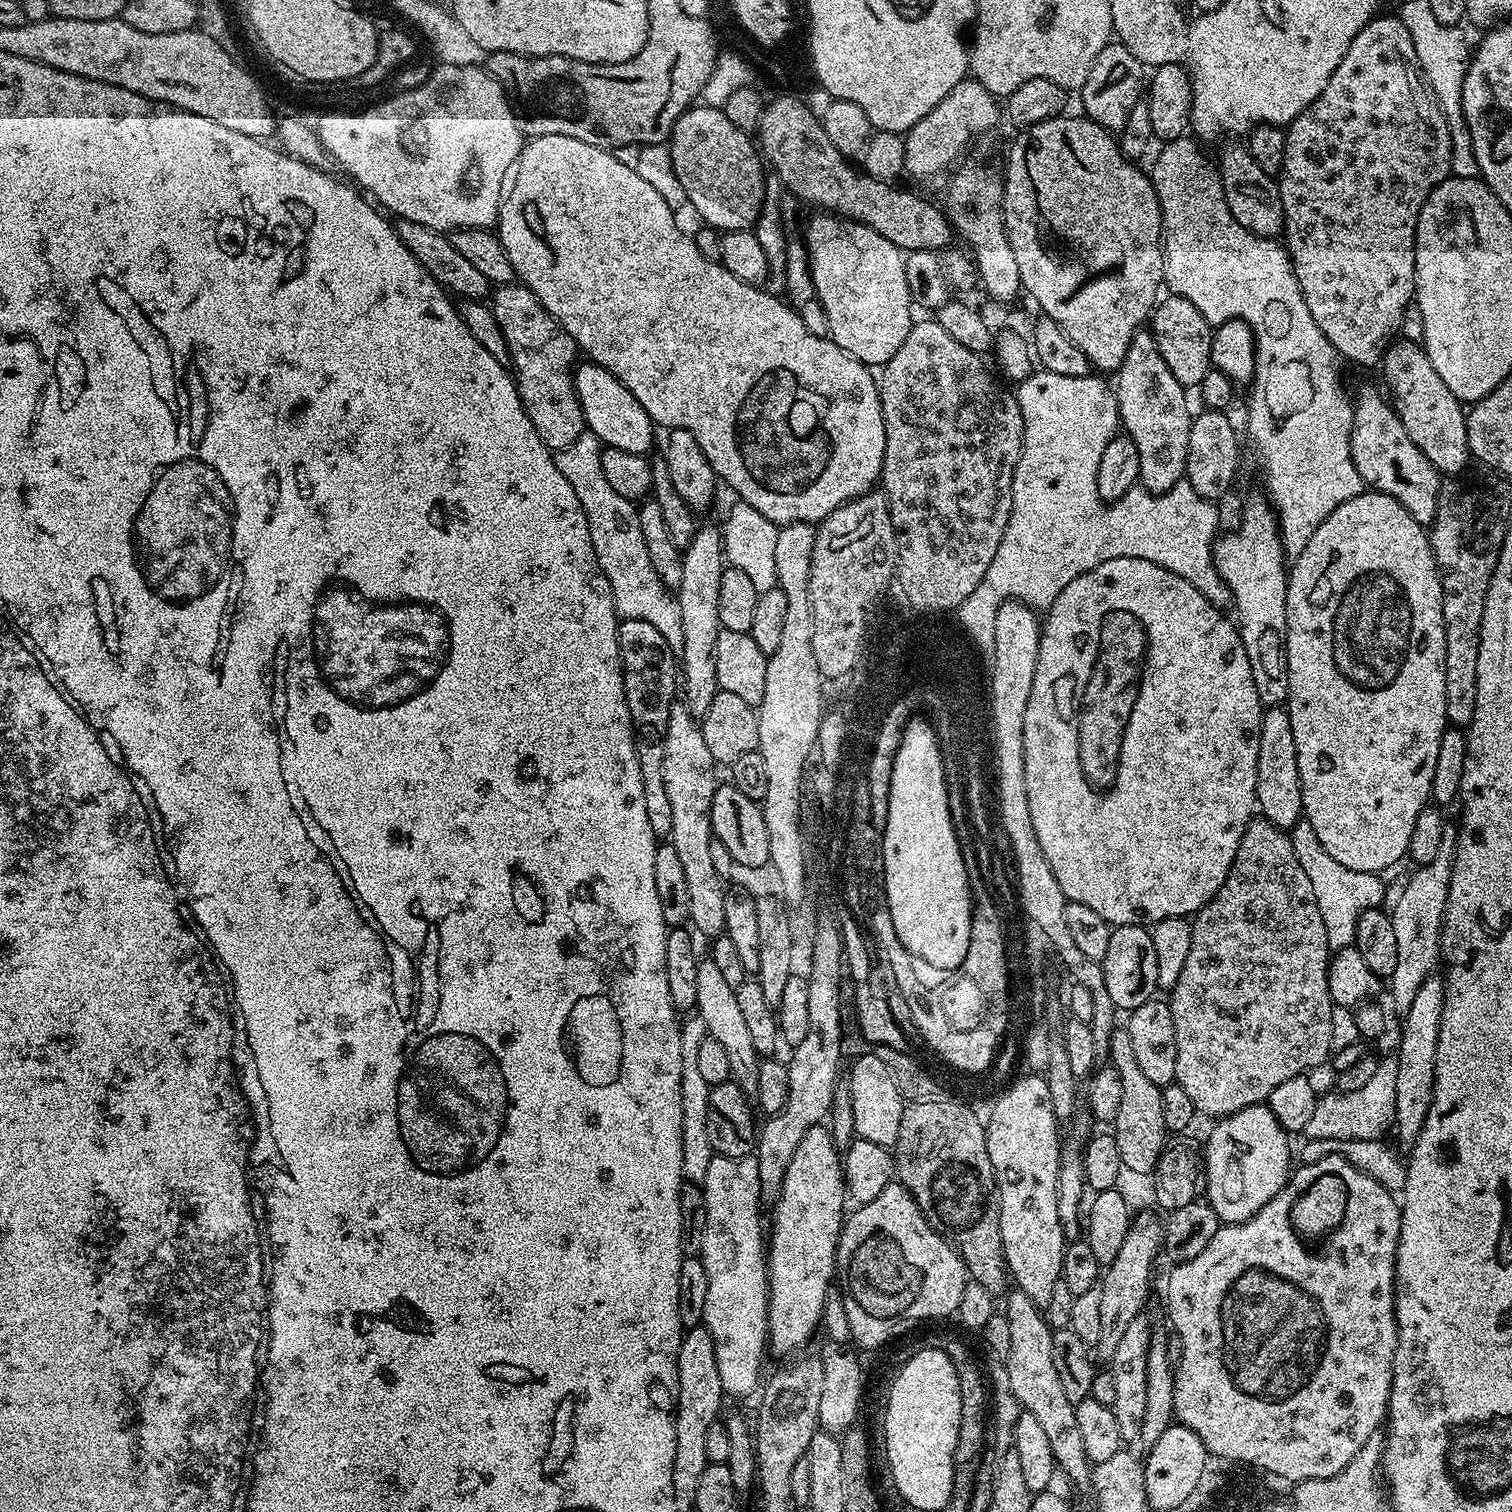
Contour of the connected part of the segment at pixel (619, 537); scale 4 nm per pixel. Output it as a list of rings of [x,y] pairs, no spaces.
[[[585,430],[570,446],[555,449],[556,465],[558,470],[566,477],[566,482],[574,486],[574,494],[578,494],[578,502],[582,502],[582,510],[586,514],[586,522],[590,526],[590,542],[594,546],[594,554],[600,563],[600,569],[606,574],[610,582],[610,590],[614,598],[616,614],[620,620],[637,620],[638,622],[650,622],[666,642],[677,650],[682,646],[682,610],[678,610],[678,602],[675,595],[654,574],[654,566],[650,562],[650,553],[646,551],[646,538],[642,538],[642,526],[638,522],[638,508],[633,501],[622,498],[618,490],[610,487],[606,482],[606,474],[602,474],[602,458],[600,457],[602,445],[593,432]]]

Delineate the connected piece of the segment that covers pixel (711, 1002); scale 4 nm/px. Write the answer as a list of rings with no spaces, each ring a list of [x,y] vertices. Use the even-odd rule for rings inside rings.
[[[710,958],[701,959],[698,966],[698,998],[694,1012],[704,1021],[707,1035],[712,1036],[716,1042],[726,1047],[733,1083],[739,1085],[749,1096],[755,1095],[760,1057],[754,1050],[747,1023],[738,1006],[735,988],[727,985],[722,973],[718,971],[718,966],[714,966]]]

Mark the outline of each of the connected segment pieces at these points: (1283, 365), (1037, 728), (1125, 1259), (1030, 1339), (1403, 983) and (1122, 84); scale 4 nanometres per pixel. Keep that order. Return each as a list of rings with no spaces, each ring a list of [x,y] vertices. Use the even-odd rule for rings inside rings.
[[[1188,134],[1179,136],[1176,140],[1167,141],[1161,147],[1164,149],[1157,154],[1152,168],[1150,167],[1150,179],[1158,194],[1160,213],[1164,223],[1162,241],[1164,246],[1164,284],[1171,295],[1181,296],[1186,298],[1186,302],[1192,303],[1198,310],[1198,314],[1202,314],[1202,318],[1206,318],[1209,326],[1219,326],[1226,323],[1227,320],[1241,320],[1248,324],[1248,329],[1256,340],[1256,368],[1252,371],[1250,381],[1252,393],[1248,396],[1248,440],[1252,443],[1253,450],[1256,451],[1256,460],[1260,463],[1261,474],[1264,475],[1264,488],[1268,491],[1269,497],[1267,496],[1267,499],[1270,501],[1280,525],[1280,543],[1284,545],[1285,557],[1295,558],[1298,554],[1302,554],[1302,550],[1306,550],[1306,542],[1310,542],[1310,538],[1314,538],[1314,530],[1318,530],[1318,526],[1322,526],[1322,522],[1326,522],[1326,518],[1330,518],[1330,514],[1334,510],[1338,510],[1338,506],[1342,506],[1342,502],[1350,502],[1350,498],[1360,496],[1366,490],[1364,479],[1358,474],[1350,454],[1352,404],[1349,397],[1348,400],[1344,397],[1344,388],[1340,385],[1342,360],[1341,357],[1337,356],[1334,346],[1330,346],[1326,334],[1322,334],[1322,330],[1318,330],[1318,322],[1314,322],[1314,318],[1310,315],[1310,309],[1306,306],[1300,293],[1298,278],[1292,272],[1292,259],[1288,256],[1287,247],[1279,239],[1256,236],[1250,230],[1246,230],[1246,226],[1242,226],[1236,221],[1234,214],[1230,214],[1230,210],[1226,206],[1224,187],[1218,175],[1217,165],[1213,161],[1211,164],[1204,157],[1204,152],[1199,146],[1201,147]]]
[[[1110,558],[1110,562],[1102,562],[1102,566],[1094,566],[1086,574],[1074,578],[1058,598],[1046,609],[1040,629],[1040,645],[1034,670],[1034,680],[1030,686],[1030,700],[1026,702],[1026,718],[1022,718],[1022,750],[1024,751],[1024,769],[1026,770],[1026,798],[1030,802],[1030,819],[1034,822],[1034,834],[1038,834],[1038,846],[1042,846],[1042,854],[1046,854],[1046,862],[1050,862],[1050,870],[1054,870],[1054,878],[1058,878],[1058,886],[1062,886],[1062,894],[1069,902],[1082,902],[1082,906],[1090,906],[1101,918],[1113,926],[1118,924],[1143,924],[1151,926],[1166,918],[1191,917],[1199,912],[1214,894],[1226,882],[1230,874],[1230,866],[1234,862],[1234,854],[1238,854],[1238,846],[1242,842],[1242,834],[1246,826],[1254,819],[1256,806],[1256,767],[1258,766],[1258,746],[1260,745],[1260,718],[1262,705],[1258,686],[1254,686],[1254,674],[1250,674],[1250,658],[1246,658],[1246,646],[1242,646],[1242,638],[1231,619],[1228,620],[1221,609],[1216,608],[1198,589],[1190,586],[1186,578],[1178,578],[1170,570],[1162,566],[1154,566],[1154,562],[1142,558]]]
[[[1136,1212],[1132,1224],[1128,1227],[1126,1242],[1122,1242],[1122,1250],[1118,1250],[1118,1258],[1110,1262],[1099,1277],[1100,1293],[1100,1336],[1094,1346],[1097,1361],[1111,1362],[1114,1350],[1118,1350],[1118,1342],[1122,1342],[1122,1334],[1145,1311],[1144,1303],[1148,1300],[1148,1291],[1152,1288],[1152,1267],[1156,1264],[1156,1255],[1161,1255],[1164,1242],[1164,1226],[1161,1217],[1152,1212]]]
[[[1012,1290],[1007,1293],[1008,1301],[1002,1308],[1002,1315],[1010,1322],[1010,1354],[1006,1387],[1026,1412],[1032,1412],[1038,1418],[1042,1430],[1046,1430],[1046,1439],[1050,1441],[1050,1450],[1054,1450],[1057,1465],[1072,1480],[1087,1481],[1090,1465],[1086,1450],[1082,1450],[1082,1434],[1078,1430],[1076,1405],[1066,1398],[1062,1391],[1062,1381],[1054,1367],[1052,1350],[1053,1329],[1045,1320],[1045,1313],[1024,1292]]]
[[[1445,827],[1442,834],[1442,846],[1438,846],[1438,854],[1434,862],[1421,864],[1416,873],[1404,884],[1396,905],[1390,908],[1394,935],[1398,941],[1398,962],[1394,966],[1394,974],[1387,981],[1386,988],[1392,991],[1392,1004],[1400,1014],[1405,1014],[1413,1005],[1414,994],[1428,976],[1433,975],[1435,966],[1441,959],[1440,928],[1444,925],[1446,898],[1452,873],[1452,854],[1456,850],[1457,829]]]
[[[1109,42],[1098,54],[1094,66],[1090,66],[1090,74],[1086,74],[1086,82],[1078,89],[1083,115],[1102,126],[1107,132],[1119,134],[1126,126],[1136,103],[1146,92],[1146,66],[1135,54],[1119,42]]]

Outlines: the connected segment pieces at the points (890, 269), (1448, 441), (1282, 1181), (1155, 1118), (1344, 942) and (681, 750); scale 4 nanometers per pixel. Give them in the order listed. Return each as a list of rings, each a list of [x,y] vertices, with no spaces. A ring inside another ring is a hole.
[[[816,214],[808,224],[808,268],[812,271],[814,299],[826,310],[828,336],[842,350],[869,366],[882,366],[906,342],[914,323],[913,300],[906,284],[905,253],[882,238],[878,230],[858,223],[857,220],[841,218],[835,214]]]
[[[1400,338],[1389,344],[1384,352],[1383,368],[1384,380],[1388,383],[1387,395],[1406,434],[1410,434],[1410,442],[1430,458],[1437,472],[1456,474],[1452,472],[1462,471],[1470,461],[1466,412],[1450,386],[1438,378],[1438,370],[1434,370],[1434,362],[1430,362],[1428,353],[1417,341]]]
[[[1267,1103],[1246,1106],[1246,1110],[1238,1110],[1229,1116],[1221,1116],[1208,1132],[1208,1141],[1202,1147],[1204,1161],[1204,1182],[1206,1185],[1206,1199],[1220,1219],[1221,1225],[1241,1224],[1260,1210],[1276,1194],[1286,1186],[1288,1177],[1294,1168],[1294,1148],[1288,1145],[1289,1133],[1274,1118]]]
[[[1115,1048],[1110,1052],[1110,1064],[1118,1070],[1118,1078],[1122,1080],[1122,1102],[1118,1105],[1118,1118],[1114,1122],[1118,1154],[1122,1154],[1122,1162],[1129,1173],[1137,1172],[1138,1175],[1147,1177],[1155,1173],[1160,1151],[1166,1143],[1166,1129],[1162,1122],[1162,1088],[1161,1085],[1150,1082],[1146,1074],[1142,1074],[1132,1048]]]
[[[1301,819],[1290,830],[1294,855],[1302,870],[1306,870],[1306,878],[1310,878],[1310,886],[1314,886],[1314,898],[1318,902],[1318,910],[1322,910],[1322,922],[1326,922],[1326,938],[1329,949],[1353,947],[1356,939],[1356,923],[1366,910],[1380,908],[1384,900],[1384,884],[1374,872],[1350,870],[1350,866],[1342,866],[1342,862],[1334,862],[1326,850],[1318,842],[1318,834],[1314,834],[1314,826]]]
[[[677,702],[670,710],[670,722],[666,726],[662,778],[666,781],[666,798],[670,802],[672,835],[670,842],[686,873],[686,886],[690,890],[691,927],[697,933],[715,938],[723,933],[726,926],[724,897],[725,881],[714,870],[710,859],[712,835],[712,803],[718,787],[716,780],[718,765],[716,759],[706,750],[706,738],[702,738],[697,717],[688,710],[687,703]]]

